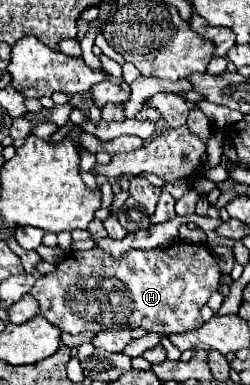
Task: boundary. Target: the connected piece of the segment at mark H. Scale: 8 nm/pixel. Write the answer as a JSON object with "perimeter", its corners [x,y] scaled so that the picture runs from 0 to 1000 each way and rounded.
{"perimeter":[[[704,626],[672,642],[632,647],[520,647],[480,673],[456,673],[424,652],[376,642],[352,652],[288,652],[296,662],[264,668],[224,688],[216,709],[192,709],[160,730],[144,730],[120,766],[136,766],[160,787],[160,818],[216,839],[232,855],[264,865],[328,865],[328,860],[472,860],[472,855],[536,855],[568,849],[616,865],[752,865],[816,844],[800,797],[832,782],[848,756],[872,751],[880,699],[848,662],[848,652],[816,631]]]}

